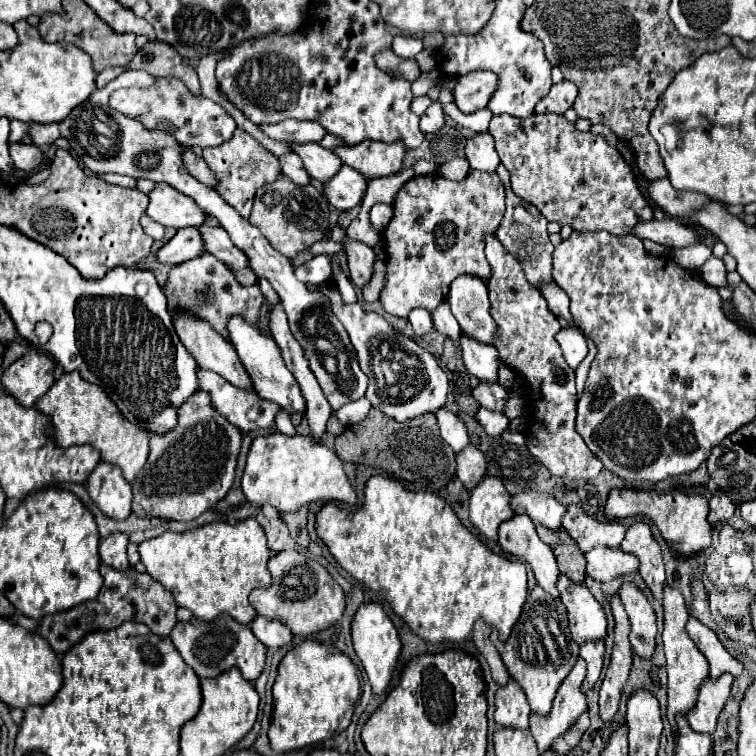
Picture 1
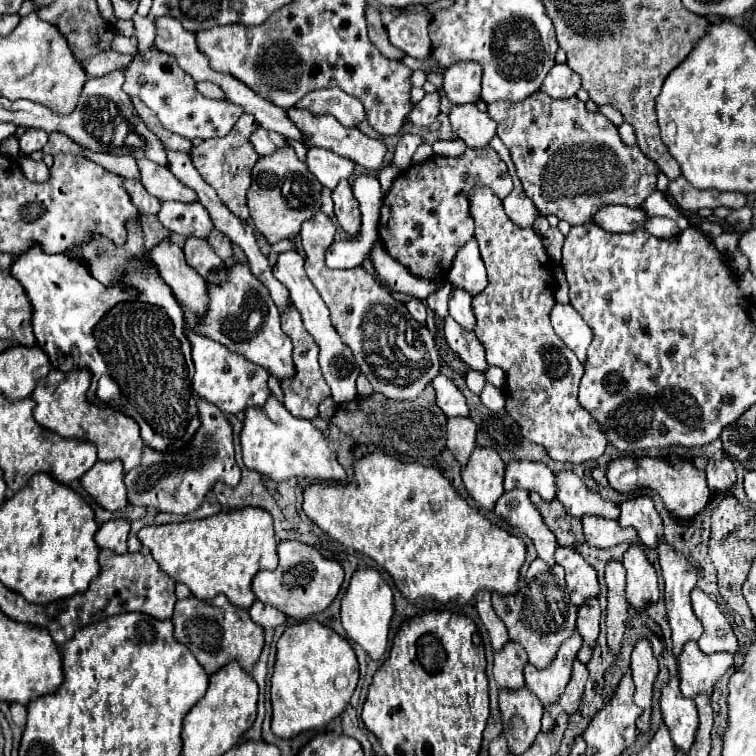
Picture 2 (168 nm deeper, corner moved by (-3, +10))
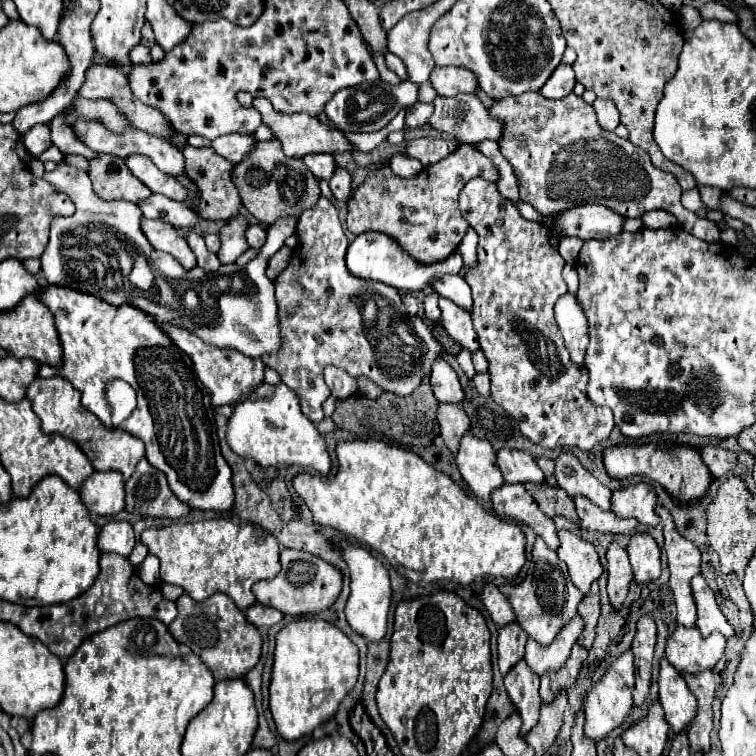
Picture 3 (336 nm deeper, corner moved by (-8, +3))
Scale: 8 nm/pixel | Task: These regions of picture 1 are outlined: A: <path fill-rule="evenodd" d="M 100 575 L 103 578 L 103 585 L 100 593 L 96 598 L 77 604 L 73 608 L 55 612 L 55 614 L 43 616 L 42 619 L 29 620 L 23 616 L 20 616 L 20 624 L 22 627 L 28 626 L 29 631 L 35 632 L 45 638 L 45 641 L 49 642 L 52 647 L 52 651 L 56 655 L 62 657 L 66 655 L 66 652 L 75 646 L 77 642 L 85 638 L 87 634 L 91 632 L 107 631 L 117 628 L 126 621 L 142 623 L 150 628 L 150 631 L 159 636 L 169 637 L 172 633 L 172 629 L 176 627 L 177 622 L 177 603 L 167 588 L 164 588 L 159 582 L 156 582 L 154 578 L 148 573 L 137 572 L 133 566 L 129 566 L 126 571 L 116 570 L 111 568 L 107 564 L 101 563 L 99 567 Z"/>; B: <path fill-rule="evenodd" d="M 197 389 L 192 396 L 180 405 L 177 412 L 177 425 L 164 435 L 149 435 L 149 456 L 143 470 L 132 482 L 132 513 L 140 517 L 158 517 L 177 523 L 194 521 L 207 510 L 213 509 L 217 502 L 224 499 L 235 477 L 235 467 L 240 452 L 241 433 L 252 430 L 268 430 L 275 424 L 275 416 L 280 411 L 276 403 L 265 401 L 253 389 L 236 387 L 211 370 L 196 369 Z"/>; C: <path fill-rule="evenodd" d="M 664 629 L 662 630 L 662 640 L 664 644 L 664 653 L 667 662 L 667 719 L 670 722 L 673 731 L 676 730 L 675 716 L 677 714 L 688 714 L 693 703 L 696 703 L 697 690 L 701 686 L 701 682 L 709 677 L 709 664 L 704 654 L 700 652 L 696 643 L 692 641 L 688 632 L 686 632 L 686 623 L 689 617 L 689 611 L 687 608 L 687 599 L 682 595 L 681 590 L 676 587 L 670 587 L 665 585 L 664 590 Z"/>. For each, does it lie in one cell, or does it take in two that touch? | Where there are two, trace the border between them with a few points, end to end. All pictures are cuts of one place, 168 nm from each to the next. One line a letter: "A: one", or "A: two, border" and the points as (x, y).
A: one
B: two, border (198, 390), (204, 392), (212, 407), (241, 432)
C: one

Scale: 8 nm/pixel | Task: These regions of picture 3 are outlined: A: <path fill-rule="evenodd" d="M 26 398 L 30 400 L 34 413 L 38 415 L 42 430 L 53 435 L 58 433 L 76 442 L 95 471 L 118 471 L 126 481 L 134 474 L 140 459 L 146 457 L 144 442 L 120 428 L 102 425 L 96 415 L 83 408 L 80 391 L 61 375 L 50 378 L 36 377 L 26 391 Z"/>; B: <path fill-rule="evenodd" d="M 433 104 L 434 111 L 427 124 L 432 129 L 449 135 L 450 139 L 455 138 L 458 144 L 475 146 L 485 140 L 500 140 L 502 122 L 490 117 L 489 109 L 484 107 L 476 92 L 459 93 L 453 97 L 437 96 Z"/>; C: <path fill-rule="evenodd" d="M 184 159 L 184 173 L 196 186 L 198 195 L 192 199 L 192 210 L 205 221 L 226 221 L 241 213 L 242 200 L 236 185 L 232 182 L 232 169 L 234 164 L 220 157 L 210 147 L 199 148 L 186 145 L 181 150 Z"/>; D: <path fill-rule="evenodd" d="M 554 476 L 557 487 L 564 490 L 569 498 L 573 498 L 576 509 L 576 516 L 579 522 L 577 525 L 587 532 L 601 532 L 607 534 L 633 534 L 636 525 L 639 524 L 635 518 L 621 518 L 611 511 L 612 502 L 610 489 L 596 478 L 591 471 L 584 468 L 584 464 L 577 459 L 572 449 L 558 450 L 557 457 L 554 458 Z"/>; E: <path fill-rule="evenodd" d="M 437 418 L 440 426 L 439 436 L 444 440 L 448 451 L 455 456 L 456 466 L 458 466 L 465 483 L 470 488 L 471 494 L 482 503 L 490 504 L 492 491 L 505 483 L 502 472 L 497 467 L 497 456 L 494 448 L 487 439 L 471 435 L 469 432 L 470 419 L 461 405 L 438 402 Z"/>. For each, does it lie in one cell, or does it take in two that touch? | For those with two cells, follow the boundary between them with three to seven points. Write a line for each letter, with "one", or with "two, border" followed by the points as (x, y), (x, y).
A: one
B: one
C: one
D: two, border (573, 498), (576, 495), (584, 496), (602, 509), (610, 511)
E: two, border (469, 432), (466, 432), (460, 438), (455, 456)

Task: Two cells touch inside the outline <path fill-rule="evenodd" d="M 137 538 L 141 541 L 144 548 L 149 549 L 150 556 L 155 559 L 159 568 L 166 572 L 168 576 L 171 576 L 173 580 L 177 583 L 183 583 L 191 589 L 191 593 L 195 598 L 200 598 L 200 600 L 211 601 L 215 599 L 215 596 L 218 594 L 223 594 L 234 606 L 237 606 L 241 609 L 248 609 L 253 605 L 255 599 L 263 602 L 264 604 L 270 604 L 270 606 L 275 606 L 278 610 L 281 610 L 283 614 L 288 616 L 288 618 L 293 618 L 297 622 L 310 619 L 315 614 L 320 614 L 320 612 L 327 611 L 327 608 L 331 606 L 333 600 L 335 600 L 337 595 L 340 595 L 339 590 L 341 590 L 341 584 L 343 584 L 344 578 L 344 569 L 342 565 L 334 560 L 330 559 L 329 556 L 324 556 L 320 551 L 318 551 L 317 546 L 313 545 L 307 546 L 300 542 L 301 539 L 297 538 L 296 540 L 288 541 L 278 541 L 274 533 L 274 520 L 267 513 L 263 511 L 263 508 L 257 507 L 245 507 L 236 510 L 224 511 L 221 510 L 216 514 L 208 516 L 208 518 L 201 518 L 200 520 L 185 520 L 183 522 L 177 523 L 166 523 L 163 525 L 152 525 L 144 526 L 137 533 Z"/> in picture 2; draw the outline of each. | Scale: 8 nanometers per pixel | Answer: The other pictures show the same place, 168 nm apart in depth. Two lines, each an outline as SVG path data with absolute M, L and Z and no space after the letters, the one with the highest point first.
M249 506L236 510L221 510L200 520L187 519L177 523L144 526L136 536L143 547L149 549L150 556L155 559L159 568L175 582L186 584L195 598L211 601L218 594L223 594L231 604L241 609L248 609L255 602L256 597L252 592L255 575L265 570L274 571L279 563L274 520L263 508Z
M301 539L278 541L277 554L279 563L274 571L261 571L255 575L252 592L256 599L264 604L275 606L288 618L297 622L310 619L315 614L327 611L343 584L344 569L342 565L329 556L318 551L317 546L307 546Z

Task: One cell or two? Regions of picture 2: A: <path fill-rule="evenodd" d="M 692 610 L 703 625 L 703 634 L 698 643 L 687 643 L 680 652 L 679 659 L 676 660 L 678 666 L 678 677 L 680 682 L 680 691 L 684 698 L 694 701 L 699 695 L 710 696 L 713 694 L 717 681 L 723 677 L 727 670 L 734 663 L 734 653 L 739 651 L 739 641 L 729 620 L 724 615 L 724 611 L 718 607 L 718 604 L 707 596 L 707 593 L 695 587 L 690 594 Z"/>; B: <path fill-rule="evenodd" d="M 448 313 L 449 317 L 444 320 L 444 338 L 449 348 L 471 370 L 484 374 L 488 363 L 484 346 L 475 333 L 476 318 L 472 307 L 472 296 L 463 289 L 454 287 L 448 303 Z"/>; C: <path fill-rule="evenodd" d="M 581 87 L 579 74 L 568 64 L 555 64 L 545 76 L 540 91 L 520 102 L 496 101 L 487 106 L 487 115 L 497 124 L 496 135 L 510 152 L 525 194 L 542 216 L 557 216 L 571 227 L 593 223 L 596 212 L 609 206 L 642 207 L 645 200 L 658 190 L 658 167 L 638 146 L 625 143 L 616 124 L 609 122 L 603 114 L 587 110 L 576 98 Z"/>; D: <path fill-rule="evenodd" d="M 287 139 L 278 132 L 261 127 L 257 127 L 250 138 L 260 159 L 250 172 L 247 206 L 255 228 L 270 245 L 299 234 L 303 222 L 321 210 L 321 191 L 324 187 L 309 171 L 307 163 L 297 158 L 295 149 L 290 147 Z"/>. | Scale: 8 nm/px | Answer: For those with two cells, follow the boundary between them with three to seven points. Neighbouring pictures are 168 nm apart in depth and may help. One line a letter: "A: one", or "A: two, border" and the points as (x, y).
A: two, border (698, 643), (698, 647), (705, 653), (722, 650), (733, 653)
B: two, border (449, 317), (452, 317), (466, 331), (474, 332)
C: two, border (539, 91), (543, 91), (555, 99), (575, 97)
D: two, border (289, 147), (281, 147), (268, 155), (260, 157)

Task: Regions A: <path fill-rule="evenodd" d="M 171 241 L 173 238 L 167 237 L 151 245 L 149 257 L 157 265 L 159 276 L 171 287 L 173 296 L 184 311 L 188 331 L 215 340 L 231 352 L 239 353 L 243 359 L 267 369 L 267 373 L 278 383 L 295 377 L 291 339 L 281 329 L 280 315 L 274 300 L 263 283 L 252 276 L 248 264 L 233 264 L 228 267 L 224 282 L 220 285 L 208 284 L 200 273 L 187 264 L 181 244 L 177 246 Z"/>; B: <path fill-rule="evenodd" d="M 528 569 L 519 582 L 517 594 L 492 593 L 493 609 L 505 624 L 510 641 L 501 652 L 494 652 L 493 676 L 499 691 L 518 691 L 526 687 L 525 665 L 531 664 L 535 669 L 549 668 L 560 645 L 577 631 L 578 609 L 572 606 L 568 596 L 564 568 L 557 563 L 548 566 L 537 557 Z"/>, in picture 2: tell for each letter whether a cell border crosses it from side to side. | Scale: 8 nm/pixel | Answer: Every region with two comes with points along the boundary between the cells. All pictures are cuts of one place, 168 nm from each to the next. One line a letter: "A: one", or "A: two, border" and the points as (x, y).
A: two, border (208, 284), (207, 309), (204, 315), (197, 320), (190, 313), (185, 314)
B: two, border (510, 641), (516, 642), (522, 648), (528, 662)

